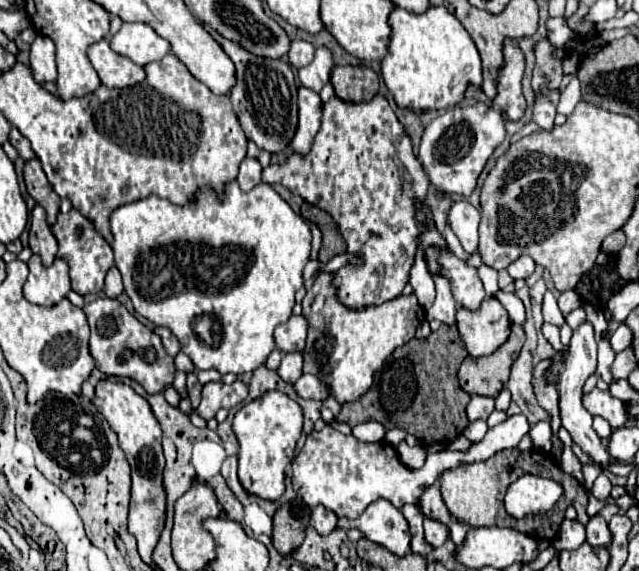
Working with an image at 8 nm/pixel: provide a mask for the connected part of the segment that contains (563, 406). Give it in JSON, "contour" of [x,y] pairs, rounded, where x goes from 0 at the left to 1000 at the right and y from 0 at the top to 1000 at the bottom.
{"contour":[[[922,566],[909,569],[897,590],[894,590],[894,604],[890,604],[890,625],[887,632],[881,636],[881,650],[875,653],[875,671],[872,671],[872,681],[875,681],[875,716],[878,716],[878,741],[881,748],[890,755],[890,762],[897,765],[897,772],[912,786],[912,793],[919,793],[925,800],[925,807],[937,818],[953,818],[953,814],[962,814],[969,811],[966,804],[956,804],[950,783],[941,776],[937,762],[928,755],[925,748],[925,737],[928,730],[919,723],[919,716],[912,713],[909,706],[909,678],[912,671],[919,667],[922,657],[928,657],[934,646],[934,601],[931,601],[931,590],[928,590],[928,573]]]}

